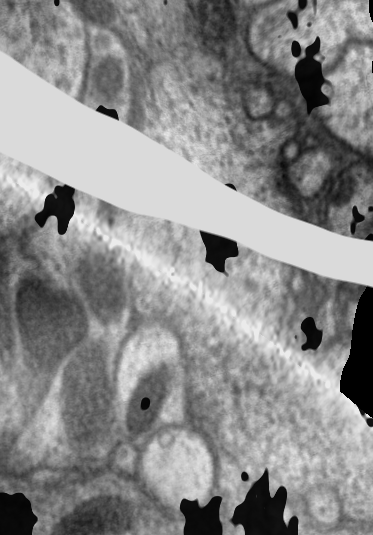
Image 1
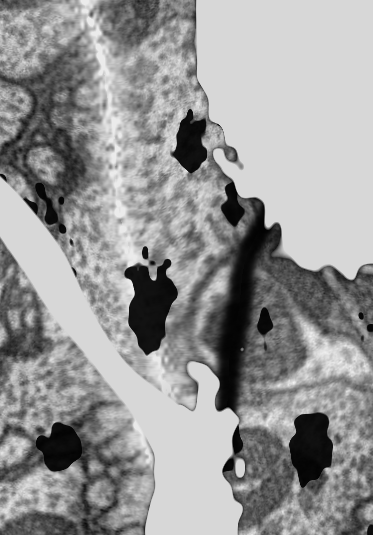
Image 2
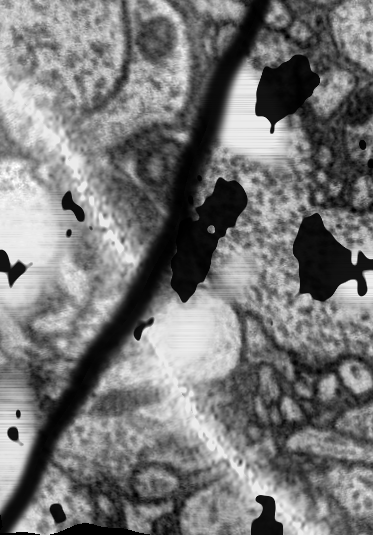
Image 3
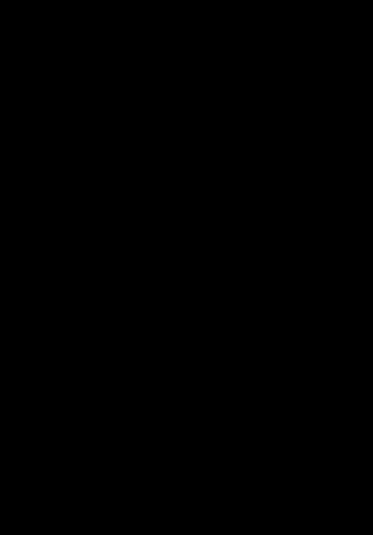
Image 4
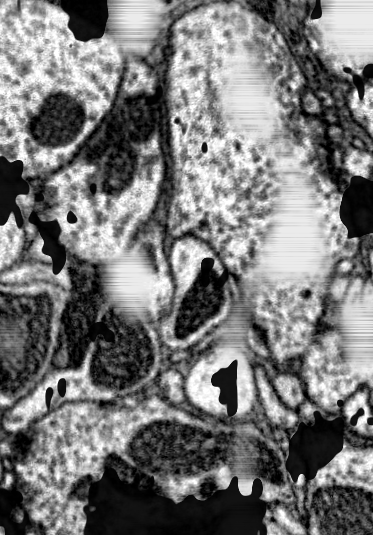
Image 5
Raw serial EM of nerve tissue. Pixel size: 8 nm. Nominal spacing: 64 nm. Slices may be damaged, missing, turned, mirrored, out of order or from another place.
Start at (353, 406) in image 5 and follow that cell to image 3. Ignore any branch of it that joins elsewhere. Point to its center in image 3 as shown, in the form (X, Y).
(358, 376)

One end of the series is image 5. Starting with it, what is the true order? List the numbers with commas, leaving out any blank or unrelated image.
5, 2, 1, 3

